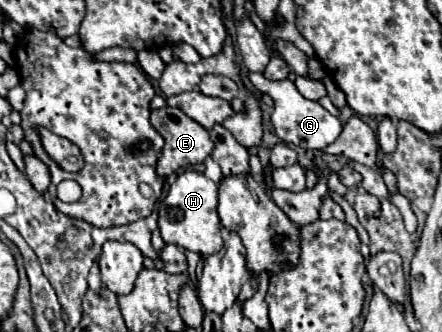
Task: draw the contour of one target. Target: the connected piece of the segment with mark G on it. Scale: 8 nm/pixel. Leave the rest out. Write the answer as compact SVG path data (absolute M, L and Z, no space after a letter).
M249 74L249 78L257 90L261 90L263 94L273 98L275 110L271 114L271 122L273 122L273 128L275 128L275 134L279 136L279 140L293 144L293 146L301 146L305 150L323 150L325 146L335 142L337 136L341 134L339 118L331 116L319 102L305 100L297 92L297 88L291 80L269 80L263 74Z

